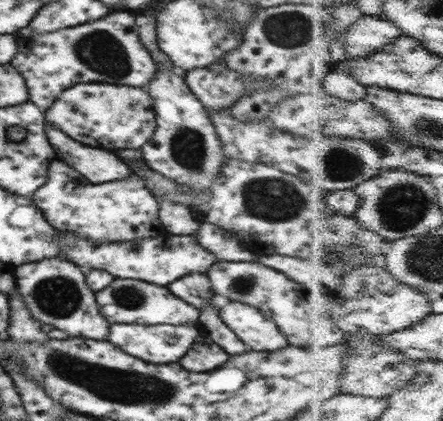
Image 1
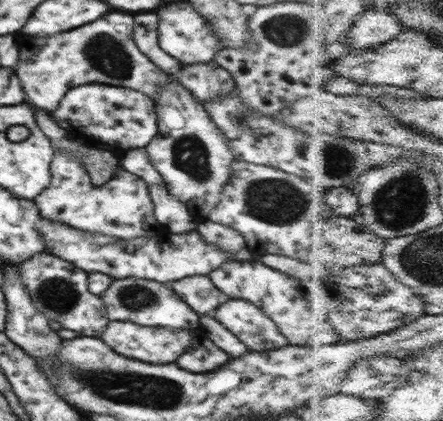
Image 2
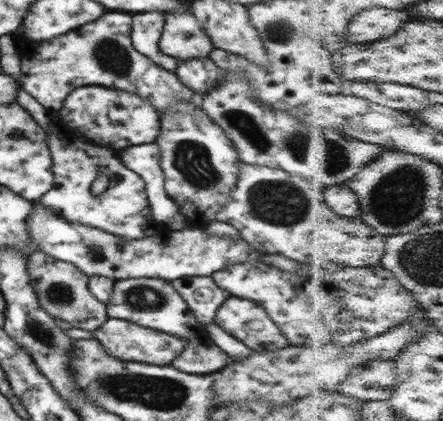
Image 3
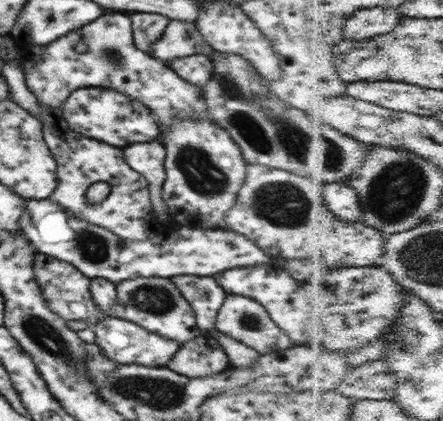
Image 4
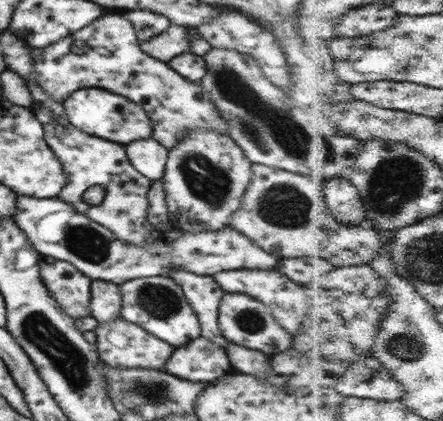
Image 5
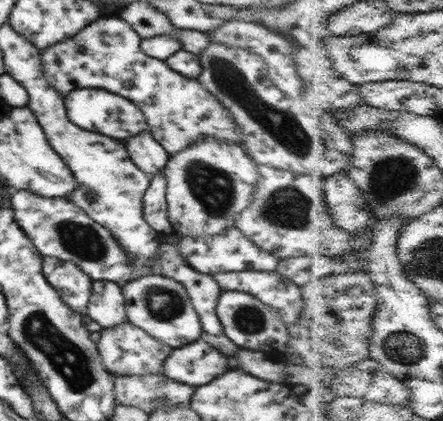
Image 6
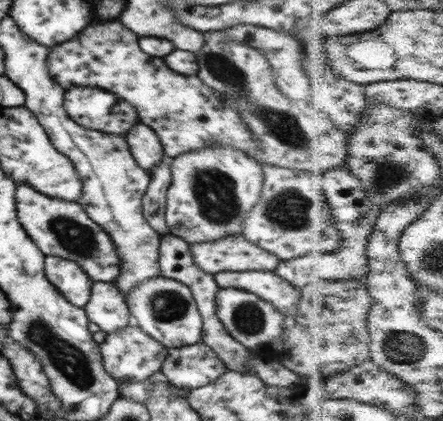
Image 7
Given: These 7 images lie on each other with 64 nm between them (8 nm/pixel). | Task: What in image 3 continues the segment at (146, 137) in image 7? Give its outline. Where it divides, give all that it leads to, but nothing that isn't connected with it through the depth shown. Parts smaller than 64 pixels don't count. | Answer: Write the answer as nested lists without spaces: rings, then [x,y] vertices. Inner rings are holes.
[[[154,143],[121,150],[122,163],[144,180],[154,220],[167,225],[171,230],[184,229],[189,226],[186,217],[180,215],[179,207],[164,188],[165,177],[160,167],[160,156],[160,148]]]

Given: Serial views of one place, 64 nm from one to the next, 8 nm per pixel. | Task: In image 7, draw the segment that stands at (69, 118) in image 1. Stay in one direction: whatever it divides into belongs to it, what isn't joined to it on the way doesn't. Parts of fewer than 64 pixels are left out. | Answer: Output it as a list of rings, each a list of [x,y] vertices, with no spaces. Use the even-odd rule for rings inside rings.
[[[72,85],[64,91],[63,105],[68,116],[80,126],[90,130],[114,133],[117,136],[125,136],[130,128],[136,127],[136,123],[140,122],[140,116],[132,104],[98,87]]]

